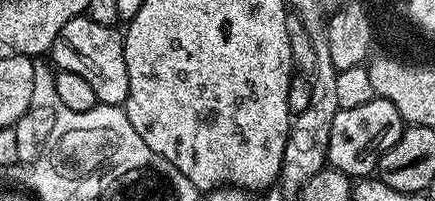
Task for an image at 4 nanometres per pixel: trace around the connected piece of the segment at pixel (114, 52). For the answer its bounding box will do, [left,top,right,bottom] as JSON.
[48,16,128,106]

